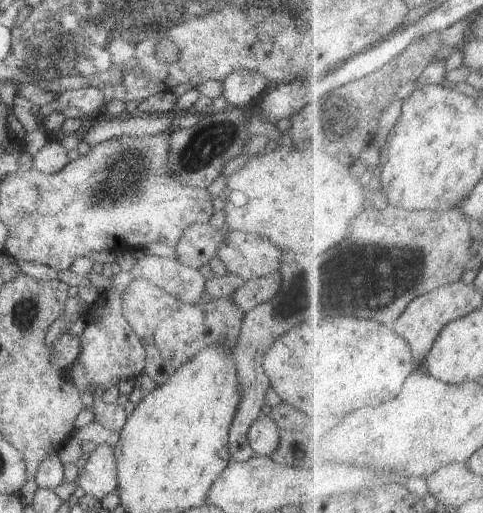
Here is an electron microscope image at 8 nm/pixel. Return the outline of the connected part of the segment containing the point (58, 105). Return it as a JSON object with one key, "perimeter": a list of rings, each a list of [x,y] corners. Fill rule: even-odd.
{"perimeter":[[[84,87],[83,89],[67,90],[57,97],[56,101],[40,107],[39,119],[50,113],[62,111],[63,107],[76,107],[86,118],[95,116],[104,110],[104,93],[98,87]]]}

